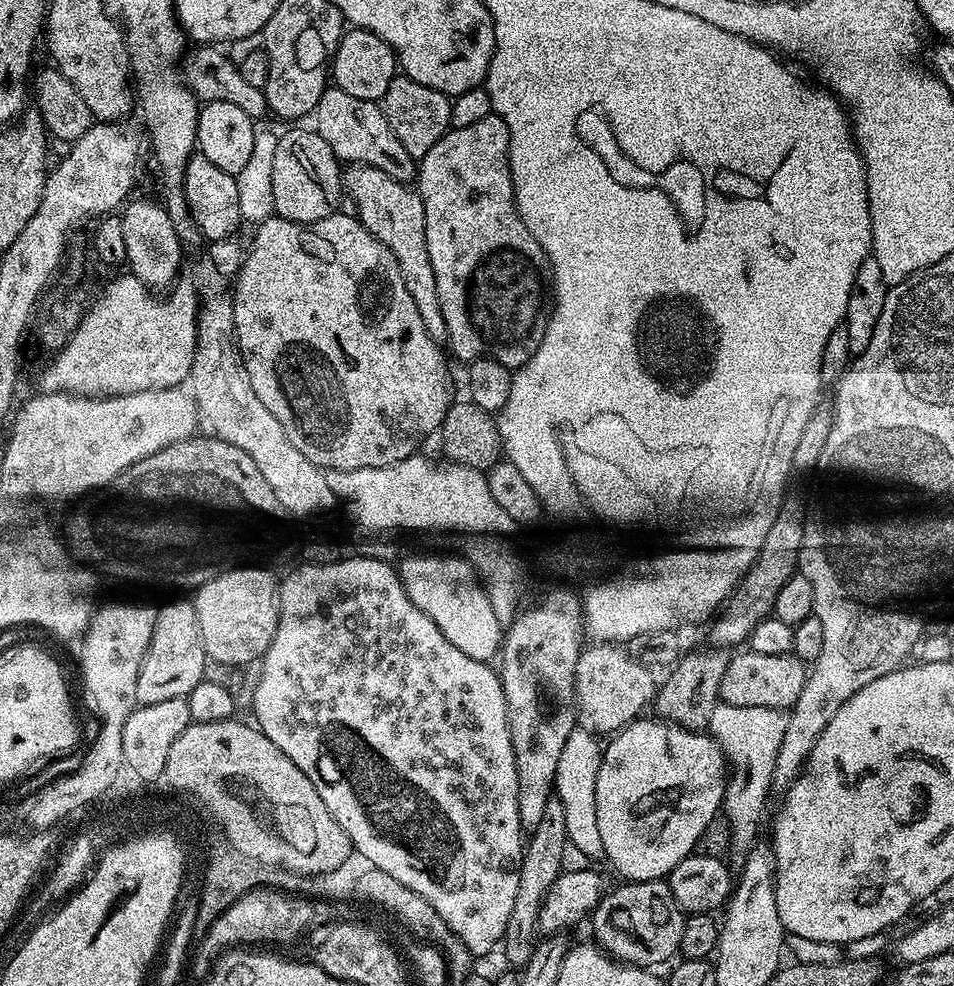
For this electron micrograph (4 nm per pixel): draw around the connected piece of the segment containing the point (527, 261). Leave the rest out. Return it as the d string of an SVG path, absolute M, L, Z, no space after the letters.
M493 114L482 118L471 126L449 127L447 134L438 138L438 142L434 142L434 146L430 146L427 154L419 157L418 191L422 198L422 206L426 210L426 250L430 254L430 266L434 266L434 286L438 286L438 306L442 306L442 318L446 322L448 331L447 351L453 357L456 355L458 359L464 360L463 362L487 358L515 370L522 367L536 353L544 337L544 331L548 328L552 267L548 265L548 255L542 250L538 238L534 238L534 234L530 234L526 222L522 222L516 209L509 154L510 130L506 126L506 122L502 122L502 118L498 115Z

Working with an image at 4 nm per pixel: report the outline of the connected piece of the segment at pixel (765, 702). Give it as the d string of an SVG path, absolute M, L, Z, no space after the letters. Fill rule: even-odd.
M740 650L729 655L726 672L722 674L720 700L729 709L742 706L770 706L771 708L791 709L792 704L802 694L806 675L805 661L791 654L758 654L751 650Z

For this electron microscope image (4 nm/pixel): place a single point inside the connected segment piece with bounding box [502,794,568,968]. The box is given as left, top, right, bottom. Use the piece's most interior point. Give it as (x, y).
(544, 852)

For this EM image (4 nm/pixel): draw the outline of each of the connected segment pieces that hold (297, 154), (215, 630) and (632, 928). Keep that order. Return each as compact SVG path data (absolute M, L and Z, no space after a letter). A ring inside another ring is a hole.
M292 126L288 133L281 135L277 142L277 150L274 155L274 174L273 174L273 190L274 190L274 213L277 216L286 218L290 222L298 222L299 224L313 224L318 222L322 218L332 216L340 205L340 192L342 196L342 164L341 161L337 160L334 150L330 150L330 146L326 146L326 142L322 142L322 138L314 131L311 127L308 128L296 128L300 126Z
M233 566L219 572L194 592L194 603L198 614L198 630L202 634L202 646L208 660L226 662L237 666L252 666L270 646L276 633L280 609L278 607L278 580L267 572L264 566Z
M627 881L621 885L613 891L607 891L591 914L590 925L592 924L595 943L613 959L636 967L654 968L657 967L656 964L662 964L668 959L671 961L680 948L685 913L677 906L667 881Z

